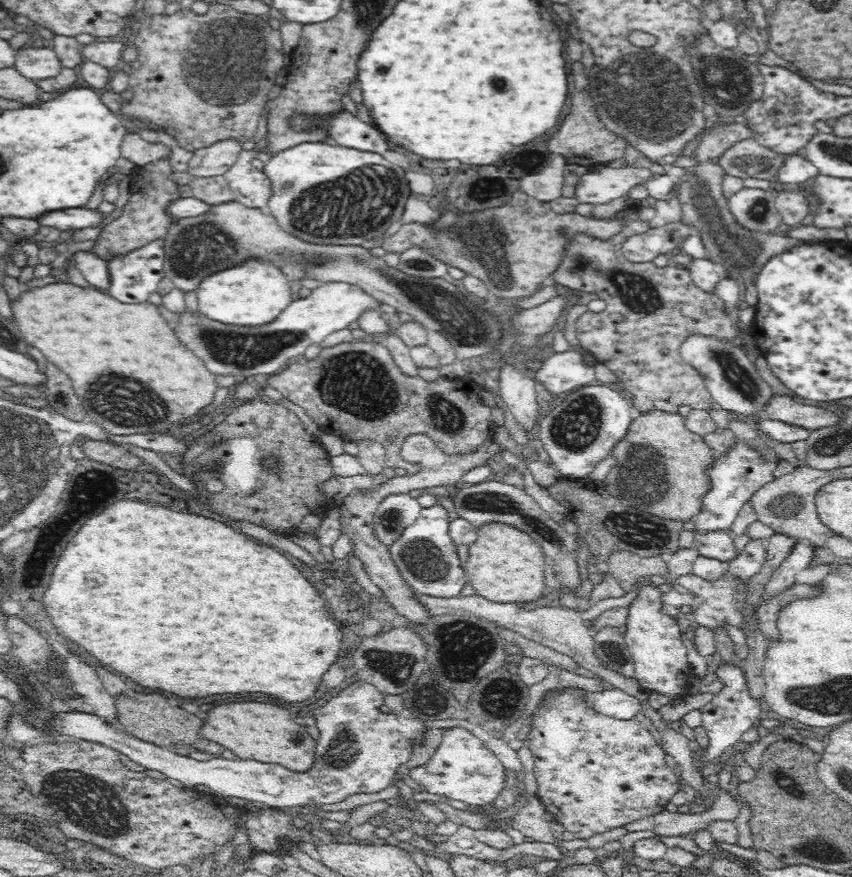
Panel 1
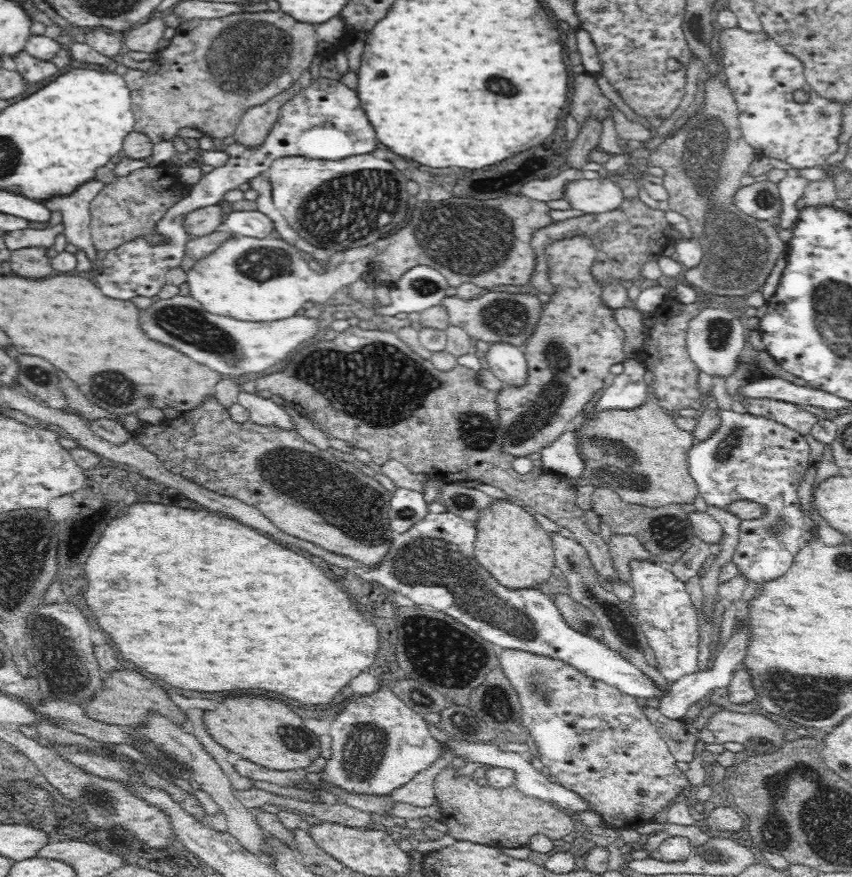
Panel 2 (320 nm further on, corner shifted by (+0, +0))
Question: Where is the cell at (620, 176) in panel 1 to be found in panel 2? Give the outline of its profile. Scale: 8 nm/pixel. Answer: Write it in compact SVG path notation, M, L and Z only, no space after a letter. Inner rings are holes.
M603 173L596 179L574 177L565 186L564 198L569 201L571 208L598 214L618 208L624 196L617 180Z

